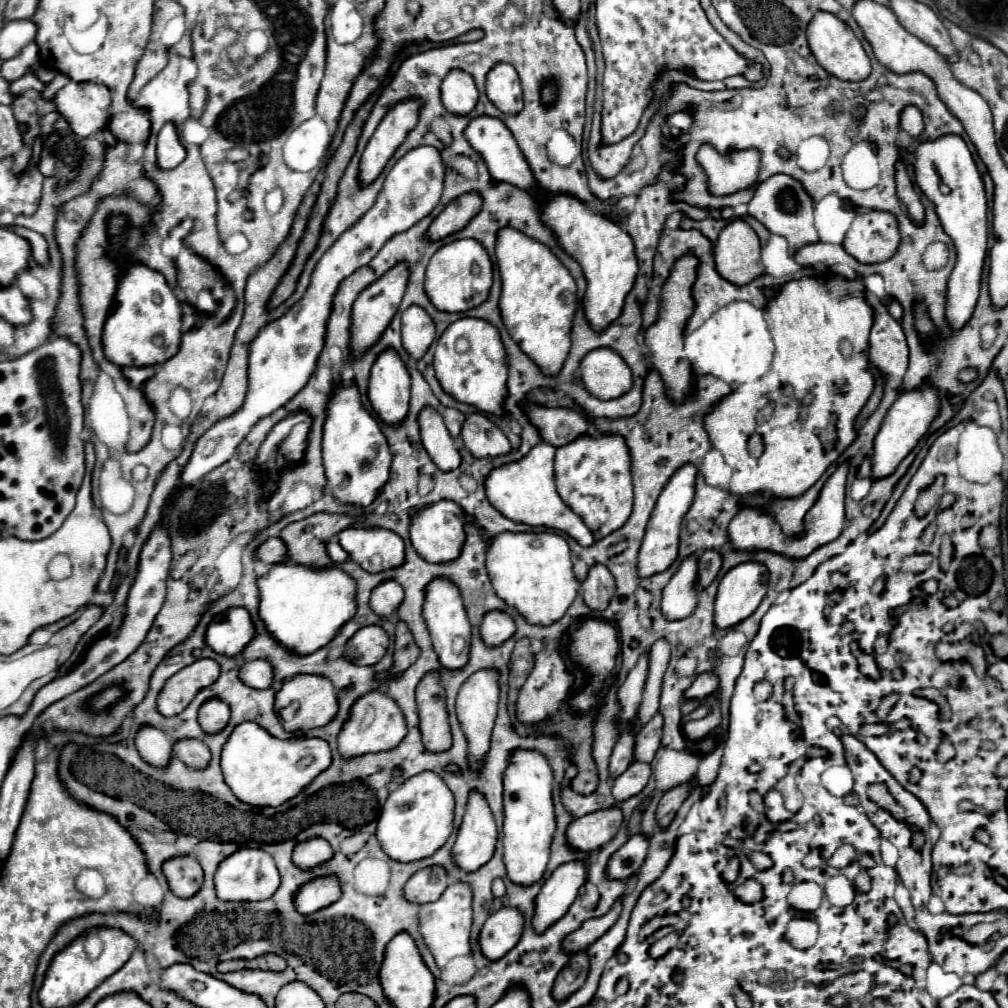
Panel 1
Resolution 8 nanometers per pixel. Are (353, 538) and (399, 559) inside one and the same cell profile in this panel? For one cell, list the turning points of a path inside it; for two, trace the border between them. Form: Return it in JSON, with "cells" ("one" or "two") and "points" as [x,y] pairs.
{"cells":"one","points":[[360,537]]}

